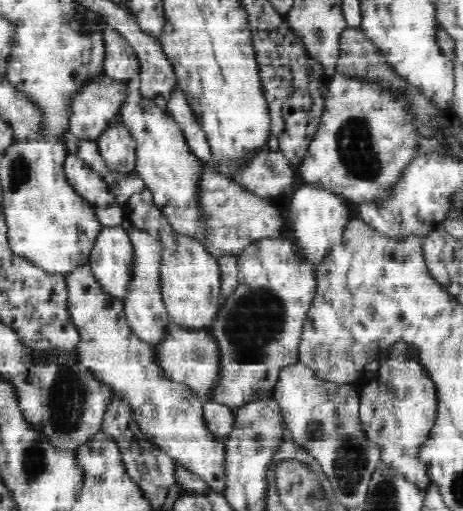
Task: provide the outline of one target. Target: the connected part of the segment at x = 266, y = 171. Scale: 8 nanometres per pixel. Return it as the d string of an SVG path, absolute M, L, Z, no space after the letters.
M266 149L242 170L240 178L250 193L269 201L295 188L299 178L291 166L284 154Z

